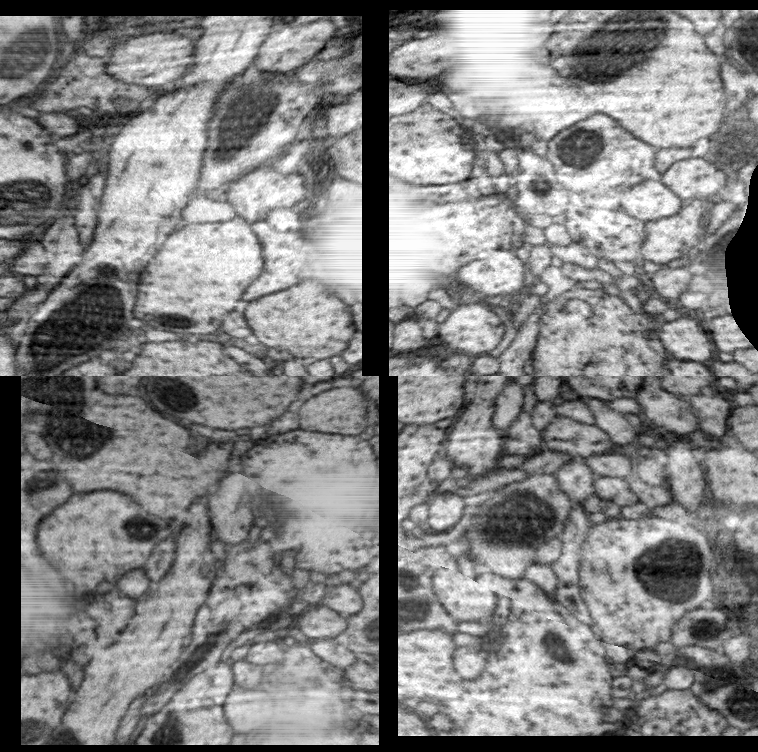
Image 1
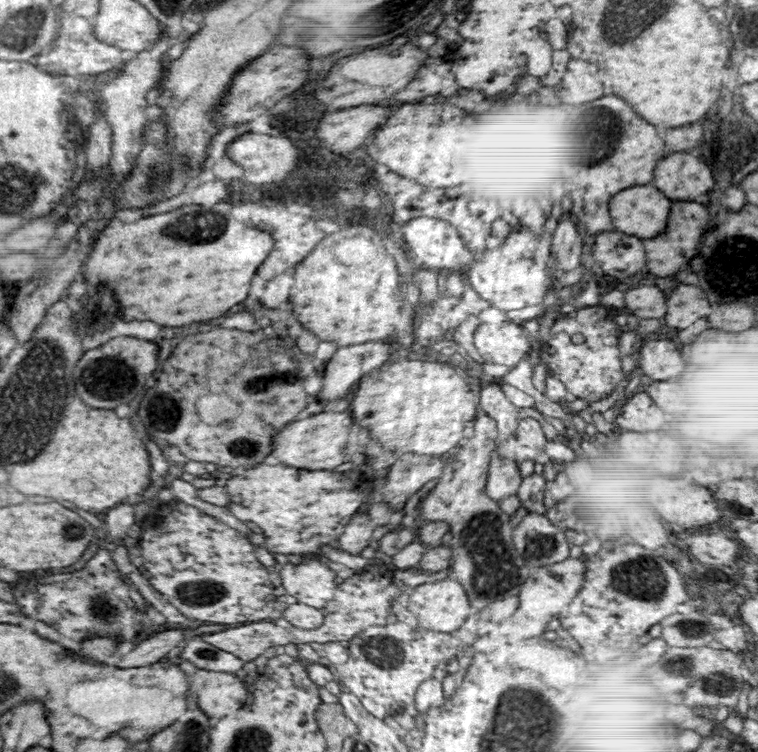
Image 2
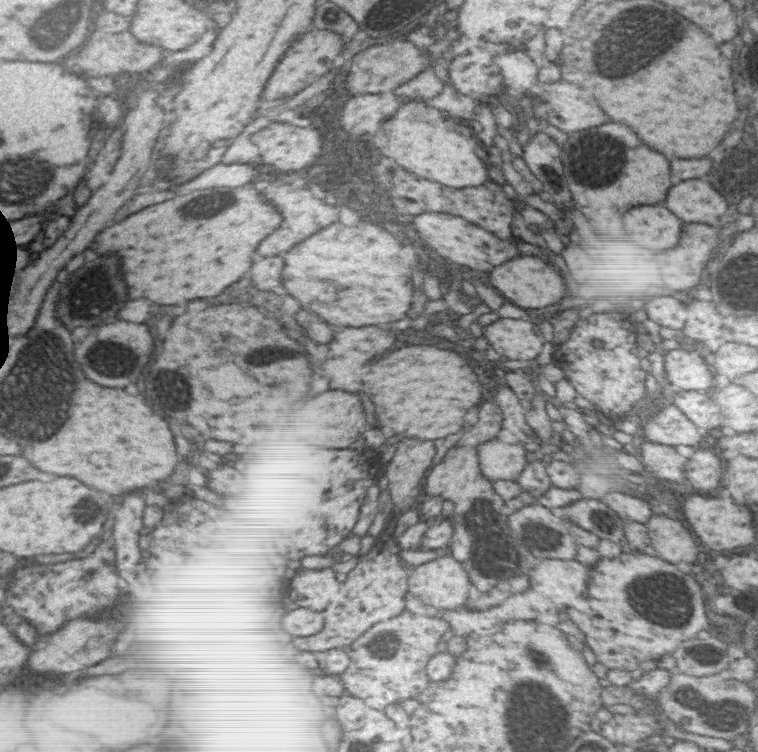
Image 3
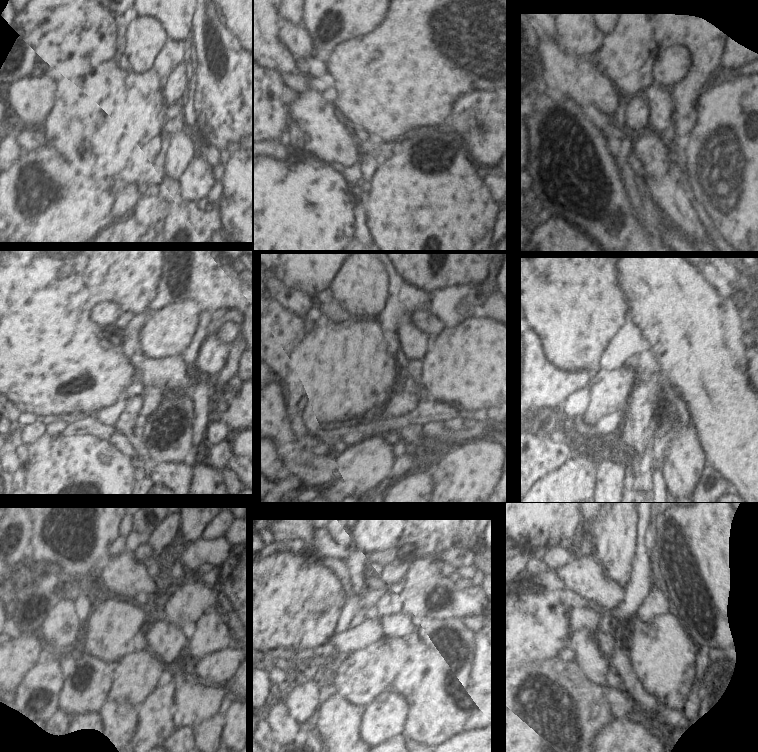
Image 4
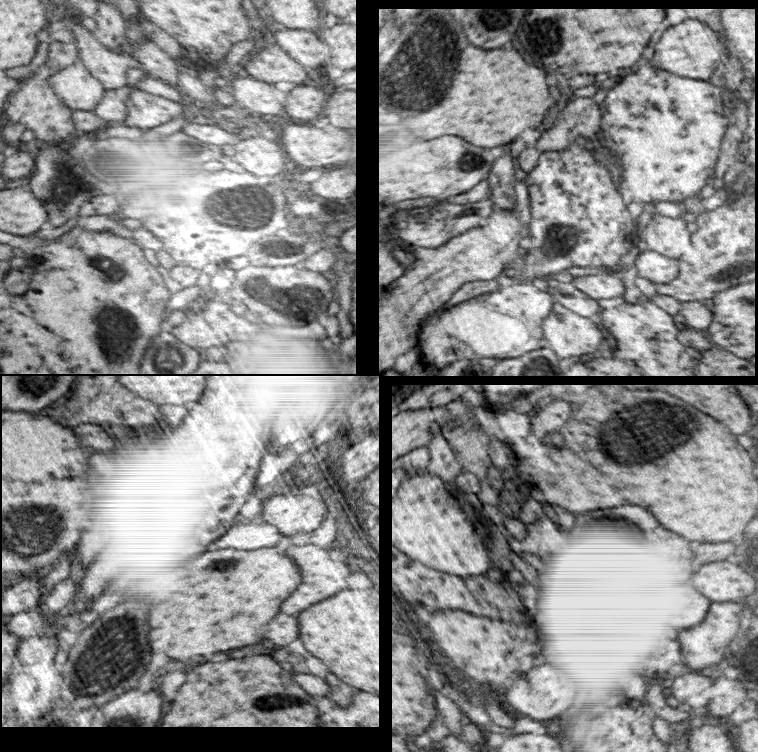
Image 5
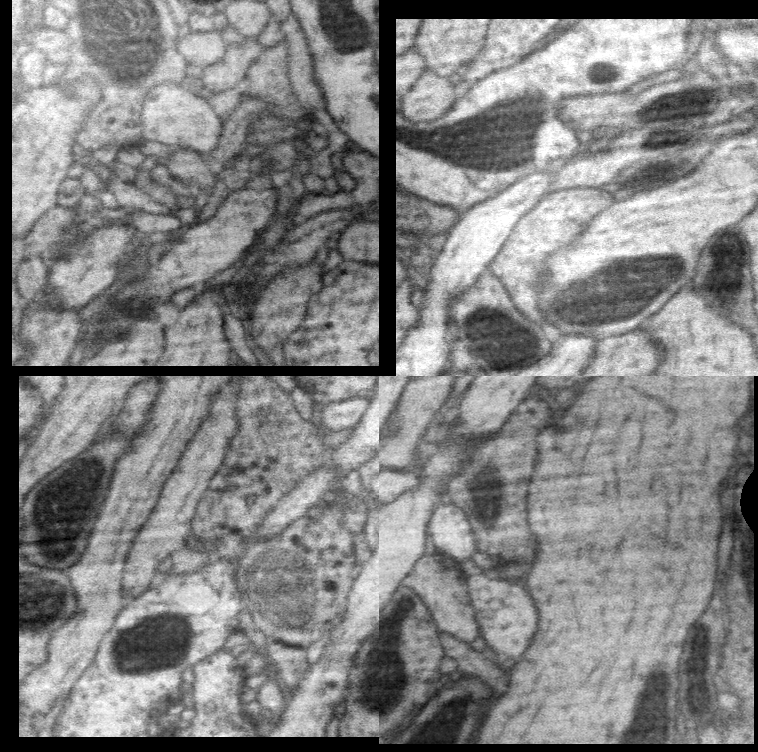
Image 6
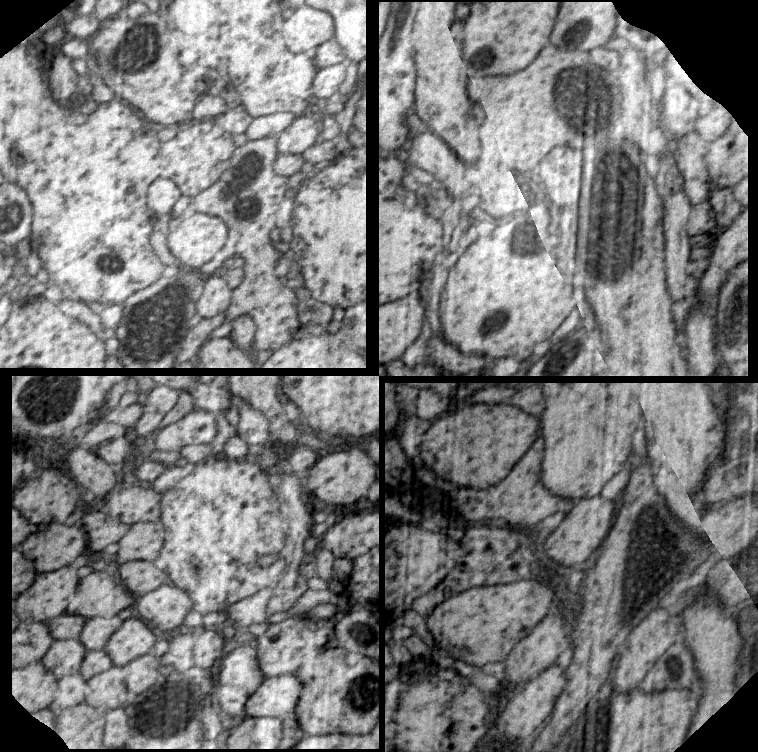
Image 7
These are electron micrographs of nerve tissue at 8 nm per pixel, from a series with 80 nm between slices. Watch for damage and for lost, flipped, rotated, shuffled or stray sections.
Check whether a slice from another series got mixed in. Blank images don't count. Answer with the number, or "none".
6

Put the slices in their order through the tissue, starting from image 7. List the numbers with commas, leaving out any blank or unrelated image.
7, 1, 4, 5, 3, 2

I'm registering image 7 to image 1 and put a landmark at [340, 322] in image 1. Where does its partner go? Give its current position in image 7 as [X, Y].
[441, 468]

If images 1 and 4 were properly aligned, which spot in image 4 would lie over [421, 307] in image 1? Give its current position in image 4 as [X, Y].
[421, 428]

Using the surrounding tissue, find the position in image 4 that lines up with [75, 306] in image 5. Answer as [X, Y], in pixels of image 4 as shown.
[51, 347]

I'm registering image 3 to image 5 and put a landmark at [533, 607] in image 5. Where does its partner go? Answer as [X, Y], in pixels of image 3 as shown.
[524, 215]

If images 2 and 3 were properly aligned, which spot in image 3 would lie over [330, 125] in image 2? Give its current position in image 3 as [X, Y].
[343, 114]

